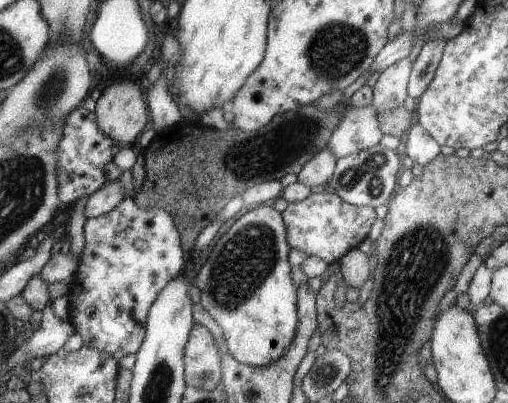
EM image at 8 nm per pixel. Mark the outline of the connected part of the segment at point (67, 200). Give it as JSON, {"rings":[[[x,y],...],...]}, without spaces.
{"rings":[[[82,106],[72,109],[63,120],[62,138],[54,148],[56,168],[54,174],[58,180],[58,202],[66,206],[81,202],[105,182],[104,164],[112,162],[114,154],[118,152],[119,145],[110,140],[110,136],[102,134],[96,126],[94,112],[89,112]]]}

